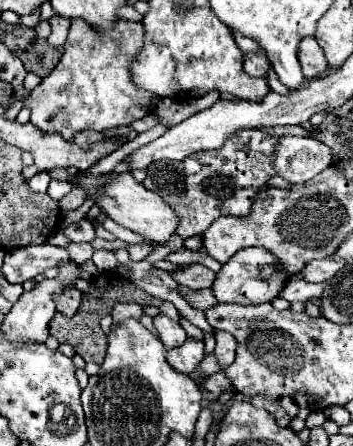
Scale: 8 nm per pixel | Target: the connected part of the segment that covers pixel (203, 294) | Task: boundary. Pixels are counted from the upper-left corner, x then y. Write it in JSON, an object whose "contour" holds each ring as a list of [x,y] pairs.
{"contour":[[[179,286],[179,292],[181,292],[181,296],[183,296],[193,308],[199,308],[199,310],[209,310],[209,308],[213,308],[215,304],[219,304],[211,288],[205,288],[205,290],[189,290],[189,288]]]}

